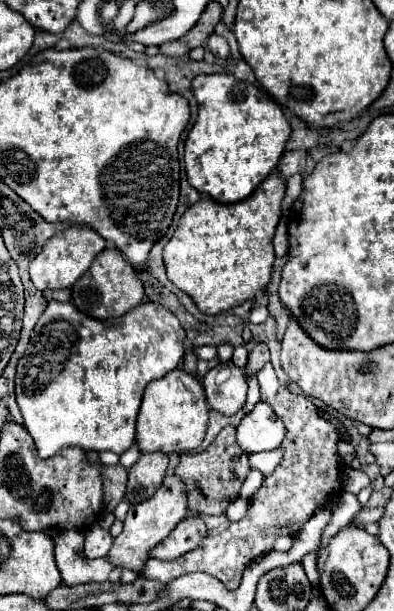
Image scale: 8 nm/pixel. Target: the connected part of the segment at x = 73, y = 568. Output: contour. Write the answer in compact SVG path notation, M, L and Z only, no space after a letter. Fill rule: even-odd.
M62 530L52 536L54 542L54 558L58 570L64 578L64 584L76 586L86 582L104 582L110 574L110 564L106 558L88 560L82 554L84 532L82 530Z

